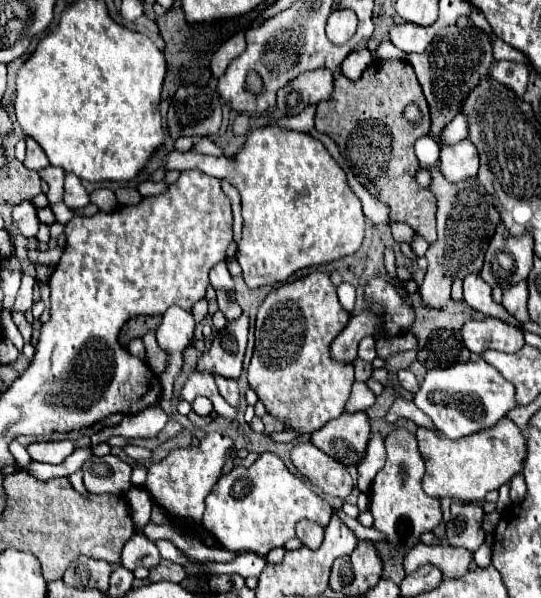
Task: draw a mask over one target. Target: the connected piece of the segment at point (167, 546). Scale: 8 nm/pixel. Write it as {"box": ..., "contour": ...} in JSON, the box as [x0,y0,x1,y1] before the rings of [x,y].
{"box":[155,540,185,566],"contour":[[[157,540],[155,544],[157,544],[157,548],[159,548],[159,552],[161,552],[163,558],[167,558],[167,560],[171,560],[175,564],[181,564],[181,566],[185,564],[185,558],[183,558],[181,550],[177,546],[173,546],[169,540]]]}

